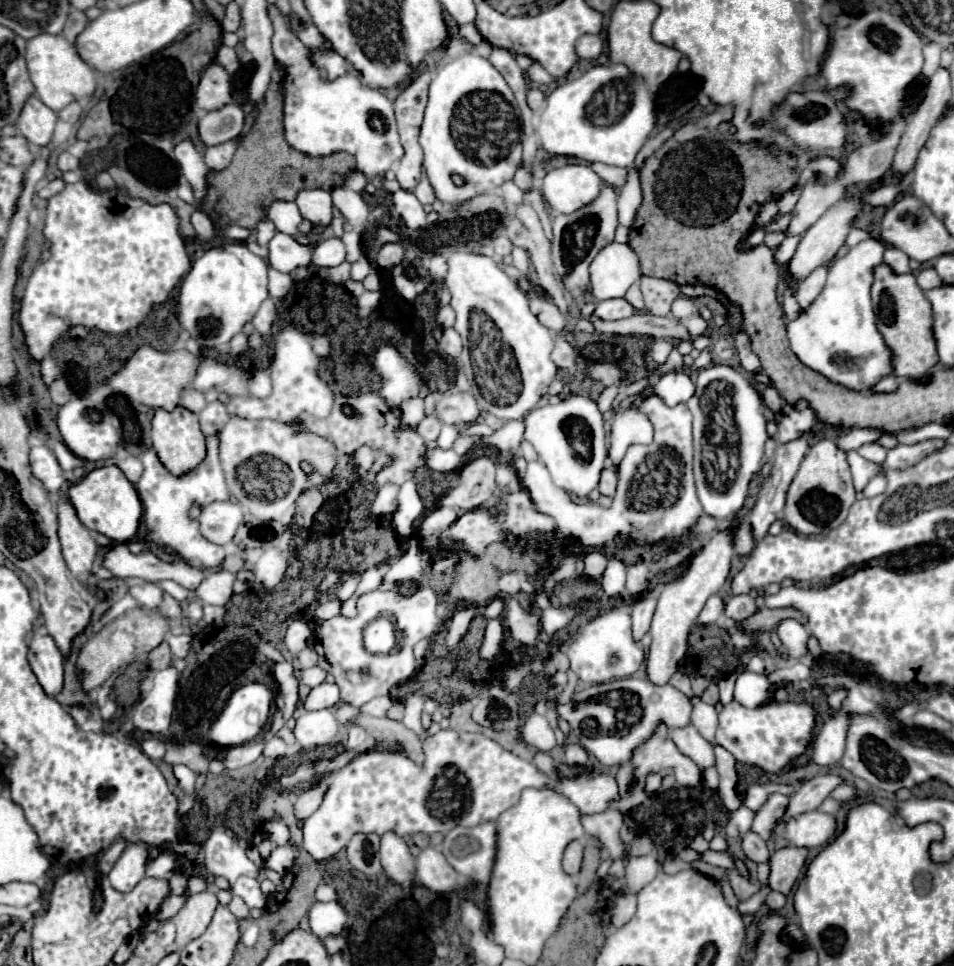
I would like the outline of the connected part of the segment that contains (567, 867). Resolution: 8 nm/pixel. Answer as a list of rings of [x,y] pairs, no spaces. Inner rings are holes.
[[[574,840],[572,844],[568,844],[568,848],[564,852],[562,866],[564,866],[564,872],[568,872],[568,874],[574,876],[574,874],[578,874],[580,864],[582,864],[582,842]]]

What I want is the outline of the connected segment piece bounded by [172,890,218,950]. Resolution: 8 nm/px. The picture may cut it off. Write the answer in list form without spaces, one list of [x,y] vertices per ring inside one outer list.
[[[204,890],[198,894],[190,894],[186,898],[186,904],[174,916],[176,926],[176,938],[172,942],[174,950],[184,948],[184,944],[190,944],[192,940],[196,940],[196,936],[202,936],[204,928],[208,928],[208,924],[212,922],[216,908],[218,898],[214,892]]]

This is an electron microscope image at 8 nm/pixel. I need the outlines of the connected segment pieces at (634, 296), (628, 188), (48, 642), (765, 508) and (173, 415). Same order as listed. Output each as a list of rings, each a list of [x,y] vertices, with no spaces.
[[[632,284],[624,298],[626,298],[636,310],[642,310],[642,308],[644,308],[644,300],[642,300],[642,292],[640,292],[640,286],[638,286],[638,284]]]
[[[630,166],[624,186],[620,188],[618,196],[618,220],[622,226],[632,226],[636,220],[636,212],[642,204],[642,190],[640,190],[640,168]]]
[[[34,634],[30,642],[28,662],[40,686],[48,696],[56,696],[64,688],[64,658],[50,636]]]
[[[812,432],[802,434],[800,438],[790,440],[790,442],[786,442],[786,444],[780,444],[780,446],[776,448],[772,470],[770,470],[768,478],[762,482],[762,488],[760,488],[760,492],[758,492],[758,496],[756,496],[756,502],[754,502],[754,508],[752,508],[752,512],[748,514],[748,522],[750,522],[750,526],[752,526],[752,532],[754,532],[754,538],[756,538],[756,540],[760,540],[762,536],[766,536],[770,524],[780,518],[780,512],[782,512],[782,508],[784,508],[784,500],[786,500],[788,486],[790,486],[792,478],[796,476],[798,466],[800,466],[802,458],[804,458],[806,450],[810,448],[810,438],[812,438]]]
[[[176,406],[172,412],[156,410],[156,414],[152,418],[150,438],[152,438],[154,450],[158,452],[160,462],[174,476],[180,476],[180,474],[196,468],[206,456],[206,444],[204,444],[204,434],[200,432],[200,426],[198,426],[198,416],[184,406]]]

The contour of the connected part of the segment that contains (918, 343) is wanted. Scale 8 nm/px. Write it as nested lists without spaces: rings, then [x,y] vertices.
[[[880,264],[874,272],[872,302],[878,308],[878,330],[884,336],[888,350],[892,352],[890,364],[894,376],[904,376],[920,384],[928,382],[930,370],[938,364],[938,350],[932,330],[932,306],[926,300],[922,288],[912,274],[894,274],[886,264]]]

